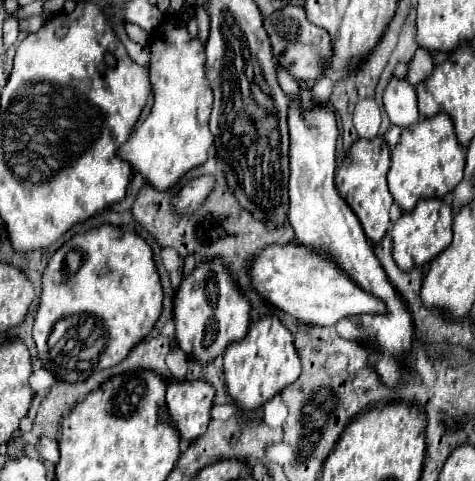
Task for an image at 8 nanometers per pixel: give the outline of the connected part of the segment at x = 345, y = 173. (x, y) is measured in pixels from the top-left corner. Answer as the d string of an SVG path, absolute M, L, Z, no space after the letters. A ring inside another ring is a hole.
M376 136L372 140L356 140L342 166L336 170L336 188L340 196L348 202L348 206L358 216L364 234L372 244L380 242L380 234L386 234L386 228L390 224L388 210L392 206L392 194L386 184L386 172L390 168L390 150L382 136Z

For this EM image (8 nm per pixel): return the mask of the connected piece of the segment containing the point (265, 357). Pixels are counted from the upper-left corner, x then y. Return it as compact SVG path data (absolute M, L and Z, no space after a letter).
M266 314L260 320L252 322L248 334L242 340L232 342L224 352L224 380L228 386L228 394L244 410L254 410L266 404L298 376L300 358L294 348L294 338L290 330L282 326L276 314Z

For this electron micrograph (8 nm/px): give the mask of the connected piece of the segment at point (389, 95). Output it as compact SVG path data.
M392 78L384 90L384 108L394 126L406 128L420 120L416 108L416 90L408 80Z

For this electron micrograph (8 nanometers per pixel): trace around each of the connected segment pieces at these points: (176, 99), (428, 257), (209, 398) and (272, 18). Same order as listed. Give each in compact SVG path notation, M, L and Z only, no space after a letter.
M166 18L148 40L150 46L150 80L154 86L154 106L148 118L134 128L128 142L120 146L120 156L128 160L134 170L138 170L156 190L168 190L174 186L188 170L206 162L208 148L212 146L212 134L208 130L208 118L212 112L212 90L206 78L206 58L204 44L200 38L190 38L186 30L186 22L180 18Z
M426 198L416 204L412 212L404 212L400 220L392 228L394 234L394 262L402 270L412 270L414 266L422 266L432 262L440 250L452 242L452 206L440 198Z
M172 380L168 384L166 392L168 414L184 440L192 442L206 432L214 396L216 396L214 386L204 380L196 382Z
M286 6L284 10L276 10L276 14L270 14L264 18L264 28L270 36L272 52L278 64L282 64L298 82L300 80L318 80L324 76L328 68L328 60L332 58L332 42L330 36L308 22L304 8L300 6Z

